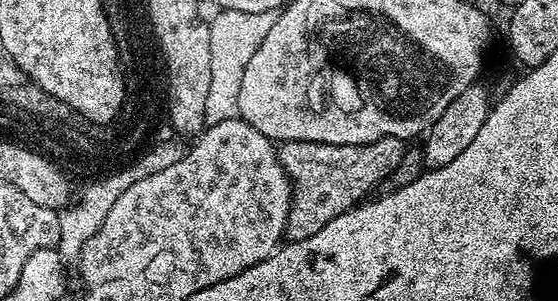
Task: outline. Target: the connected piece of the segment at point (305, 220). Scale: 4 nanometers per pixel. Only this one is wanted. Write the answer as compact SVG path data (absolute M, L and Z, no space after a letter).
M384 136L374 144L284 141L279 148L279 159L291 185L285 236L289 240L311 238L311 234L319 234L331 218L339 218L348 208L357 207L376 184L383 183L404 162L405 144L399 136Z

